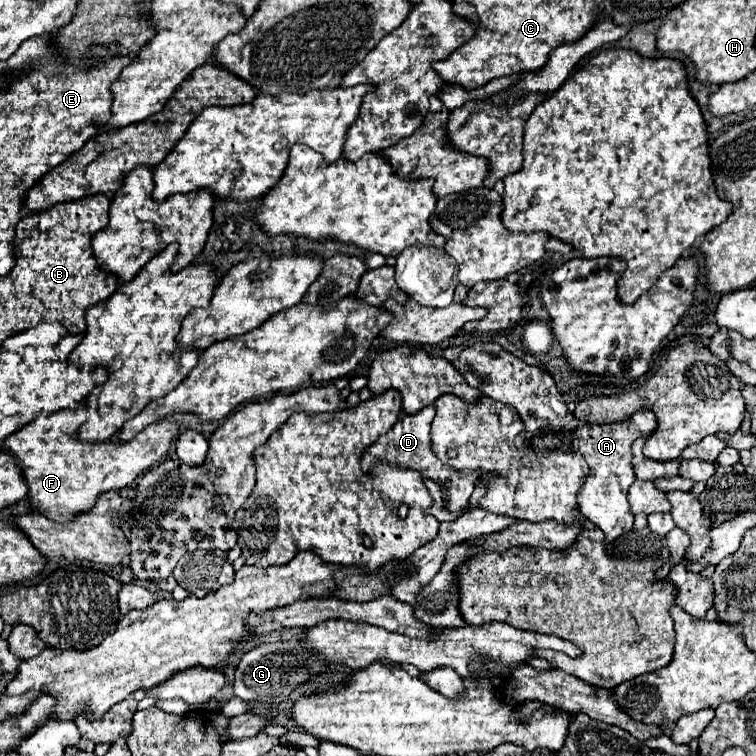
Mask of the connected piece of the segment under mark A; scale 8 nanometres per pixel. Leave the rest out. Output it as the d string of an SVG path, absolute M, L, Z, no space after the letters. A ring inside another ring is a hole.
M637 410L623 422L611 422L607 426L579 426L575 432L539 432L533 438L533 444L539 448L567 448L577 450L583 454L589 466L589 476L585 476L583 488L579 490L579 508L583 516L587 516L599 530L605 532L605 542L613 542L623 532L633 528L633 514L629 510L627 492L629 486L635 482L635 472L631 468L631 446L637 438L655 432L657 420L651 410Z

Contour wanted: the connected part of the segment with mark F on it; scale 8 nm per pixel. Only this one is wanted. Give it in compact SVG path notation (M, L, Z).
M85 404L59 410L47 418L33 420L5 440L5 448L15 454L23 468L31 504L37 506L41 514L57 522L67 522L75 514L93 508L101 492L125 488L139 474L159 464L181 430L175 420L157 420L129 442L81 442L77 434L85 422L85 412Z

